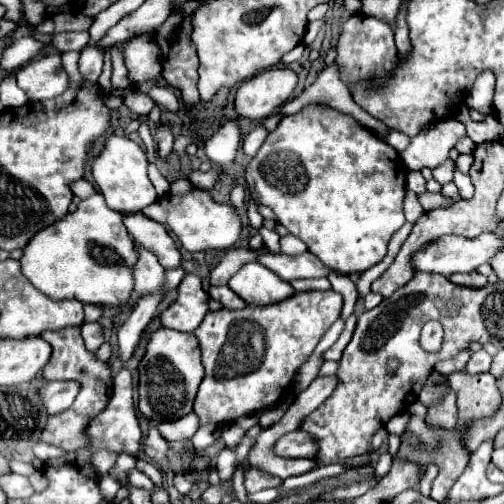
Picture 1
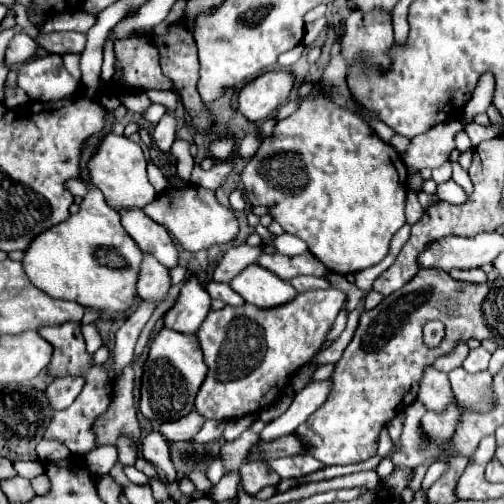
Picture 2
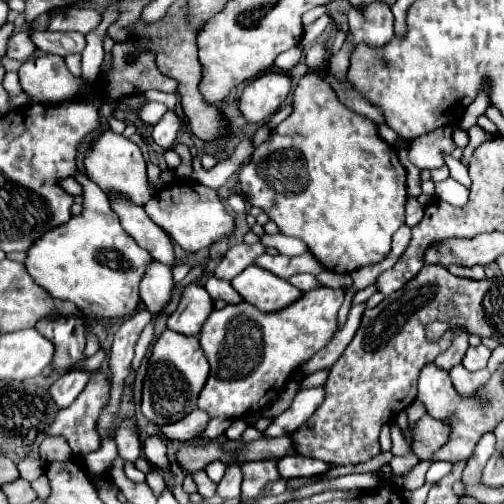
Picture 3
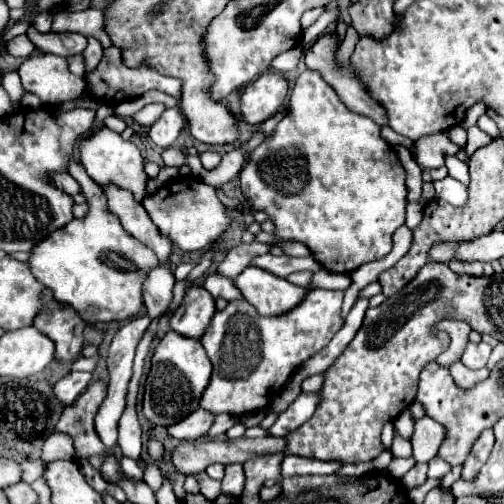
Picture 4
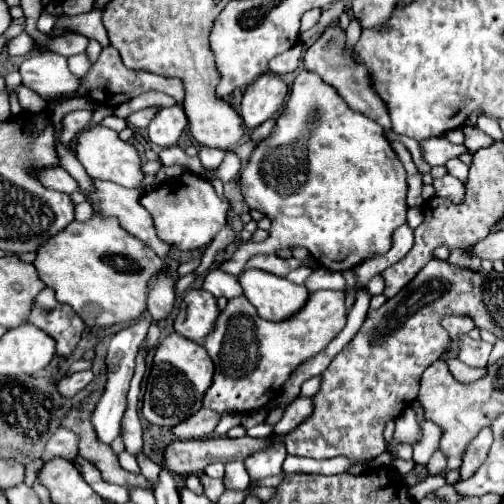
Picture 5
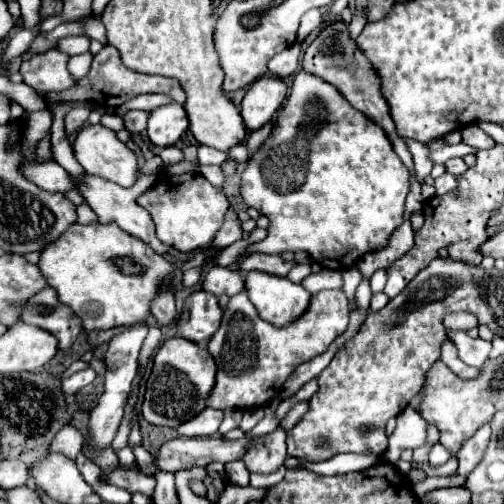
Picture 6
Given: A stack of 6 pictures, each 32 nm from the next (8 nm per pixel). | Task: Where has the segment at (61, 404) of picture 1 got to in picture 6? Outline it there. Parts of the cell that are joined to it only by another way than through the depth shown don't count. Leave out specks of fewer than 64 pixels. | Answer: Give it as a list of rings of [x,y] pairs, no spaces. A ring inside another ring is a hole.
[[[92,368],[82,370],[82,372],[76,372],[76,374],[72,374],[70,378],[62,380],[62,392],[64,392],[64,394],[76,394],[76,392],[82,390],[86,384],[90,384],[94,378],[96,378],[96,372],[94,372]]]

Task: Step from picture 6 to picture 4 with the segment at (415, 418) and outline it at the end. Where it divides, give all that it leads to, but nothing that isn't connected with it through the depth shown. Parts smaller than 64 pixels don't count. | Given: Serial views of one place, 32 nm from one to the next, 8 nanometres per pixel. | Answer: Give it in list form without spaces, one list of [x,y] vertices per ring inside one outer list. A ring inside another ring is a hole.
[[[404,410],[404,412],[394,420],[394,428],[396,428],[396,432],[398,432],[402,438],[406,438],[406,440],[412,438],[414,420],[412,420],[412,416],[410,416],[410,410]]]

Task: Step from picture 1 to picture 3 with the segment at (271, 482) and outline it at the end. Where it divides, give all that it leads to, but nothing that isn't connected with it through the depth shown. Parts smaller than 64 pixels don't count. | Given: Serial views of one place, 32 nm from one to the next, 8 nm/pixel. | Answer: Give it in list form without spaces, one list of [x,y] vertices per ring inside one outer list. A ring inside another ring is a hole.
[[[258,460],[258,462],[244,462],[240,466],[242,476],[244,476],[242,480],[244,498],[258,498],[266,484],[280,480],[280,474],[272,462],[274,460]]]

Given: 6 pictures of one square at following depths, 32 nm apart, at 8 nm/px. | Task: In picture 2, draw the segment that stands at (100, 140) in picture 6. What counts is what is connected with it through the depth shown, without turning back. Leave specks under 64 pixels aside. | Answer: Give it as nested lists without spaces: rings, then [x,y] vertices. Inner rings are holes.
[[[108,134],[98,154],[88,162],[92,182],[104,192],[108,206],[112,208],[144,208],[156,198],[156,190],[146,176],[146,158],[142,148],[126,136]]]

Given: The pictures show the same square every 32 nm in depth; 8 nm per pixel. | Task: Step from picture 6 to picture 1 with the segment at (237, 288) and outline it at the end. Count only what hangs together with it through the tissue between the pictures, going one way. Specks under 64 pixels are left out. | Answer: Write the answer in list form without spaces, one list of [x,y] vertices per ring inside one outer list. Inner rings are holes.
[[[212,286],[210,288],[210,298],[218,300],[228,310],[240,310],[240,308],[246,306],[246,302],[240,296],[236,296],[228,286],[218,286],[218,288]]]

